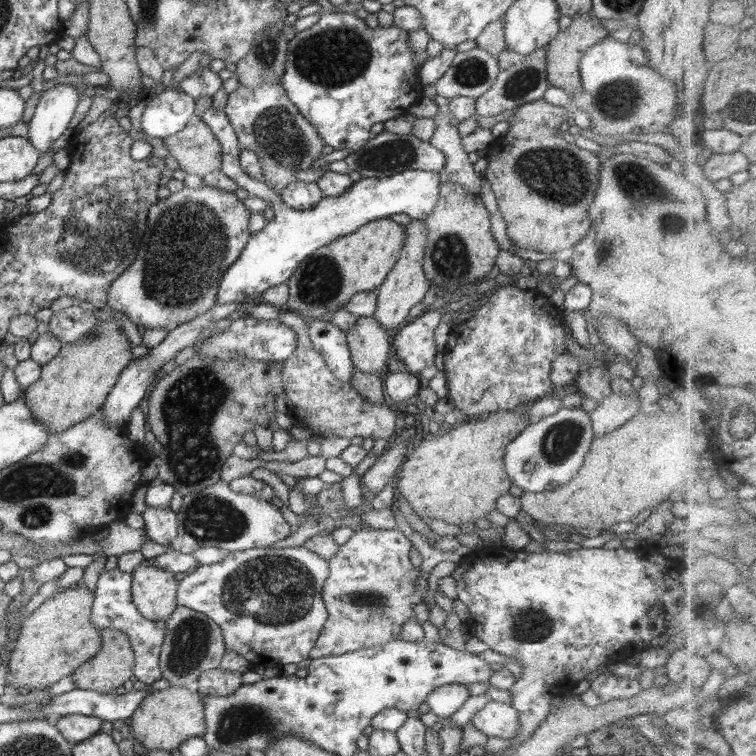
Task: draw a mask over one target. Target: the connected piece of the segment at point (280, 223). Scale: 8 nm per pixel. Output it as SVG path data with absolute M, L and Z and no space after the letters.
M208 108L208 110L202 114L201 120L220 141L222 148L221 169L224 175L234 180L240 189L248 191L250 197L260 197L264 199L264 201L271 202L269 208L273 212L272 220L267 221L262 232L251 234L238 260L235 260L234 264L231 264L230 268L222 275L217 290L217 302L220 304L240 302L240 300L249 297L255 301L256 298L259 297L262 292L266 292L268 288L287 282L298 268L298 265L305 258L308 258L308 256L316 252L319 248L326 246L326 244L338 240L341 236L356 232L360 227L366 225L366 223L381 219L382 217L388 218L388 216L392 216L392 214L406 213L411 219L423 221L426 217L430 216L430 213L434 210L438 202L439 186L441 185L438 173L425 172L425 170L404 170L404 172L398 172L398 174L384 176L383 178L362 177L359 182L354 182L350 186L350 189L340 194L340 196L325 197L323 200L318 201L313 207L304 209L303 211L292 208L280 199L279 193L267 187L266 184L258 183L240 166L239 140L226 115L225 109Z

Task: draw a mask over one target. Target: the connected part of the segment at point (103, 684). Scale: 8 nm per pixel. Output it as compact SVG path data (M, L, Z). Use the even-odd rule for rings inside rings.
M108 627L100 634L101 650L71 675L76 689L108 694L132 678L135 653L128 635L122 634L122 631Z

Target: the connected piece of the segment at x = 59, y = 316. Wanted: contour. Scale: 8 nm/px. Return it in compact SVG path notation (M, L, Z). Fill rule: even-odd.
M75 303L68 308L54 311L48 327L50 334L66 344L80 340L80 337L89 334L99 322L92 312L83 310Z

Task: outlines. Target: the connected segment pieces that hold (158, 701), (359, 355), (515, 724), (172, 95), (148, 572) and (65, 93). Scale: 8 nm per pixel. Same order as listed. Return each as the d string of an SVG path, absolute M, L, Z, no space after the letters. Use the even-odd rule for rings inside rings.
M170 685L162 690L149 687L142 703L130 717L130 728L134 740L145 749L160 749L174 753L182 741L190 737L204 736L204 695L180 685Z
M373 316L358 317L345 334L353 366L366 373L380 372L387 364L391 334Z
M490 701L476 713L472 713L472 726L485 734L486 738L495 736L510 741L518 735L520 718L518 710L504 702Z
M176 87L159 89L145 102L140 120L142 132L154 138L165 138L183 130L194 115L196 101Z
M149 560L133 572L132 601L148 620L168 620L178 606L178 582L174 573L155 568Z
M56 85L47 88L40 98L29 127L28 140L36 146L40 155L52 150L56 138L68 129L82 96L72 85Z

